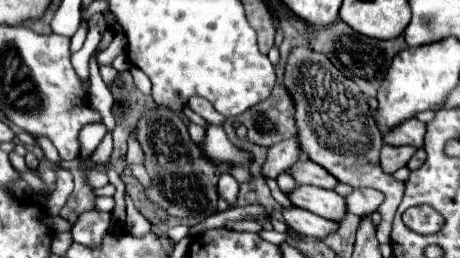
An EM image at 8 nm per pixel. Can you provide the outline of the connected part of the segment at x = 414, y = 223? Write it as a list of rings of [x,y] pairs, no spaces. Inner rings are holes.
[[[413,206],[405,210],[403,222],[417,234],[435,234],[443,226],[443,216],[439,216],[431,206]]]

